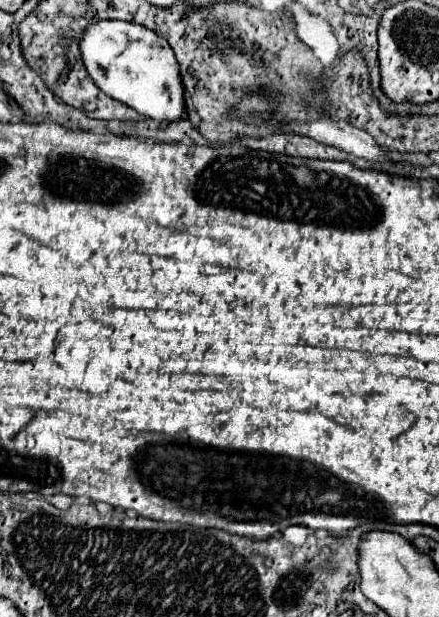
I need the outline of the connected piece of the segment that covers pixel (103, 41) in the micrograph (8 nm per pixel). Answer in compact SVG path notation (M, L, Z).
M124 20L94 22L82 34L80 54L86 72L106 96L134 108L162 126L180 118L182 106L186 106L182 76L172 48L156 32Z

